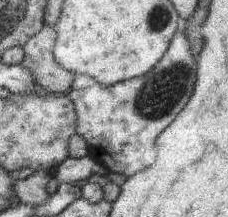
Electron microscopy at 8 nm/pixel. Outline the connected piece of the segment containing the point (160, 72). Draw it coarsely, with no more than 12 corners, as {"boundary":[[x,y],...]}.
{"boundary":[[181,30],[148,74],[69,90],[90,157],[132,177],[194,94]]}

